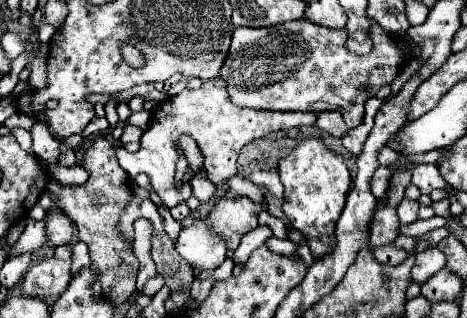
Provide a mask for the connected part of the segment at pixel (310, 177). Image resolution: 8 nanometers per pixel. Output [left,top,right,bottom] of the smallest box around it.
[279,137,351,259]

